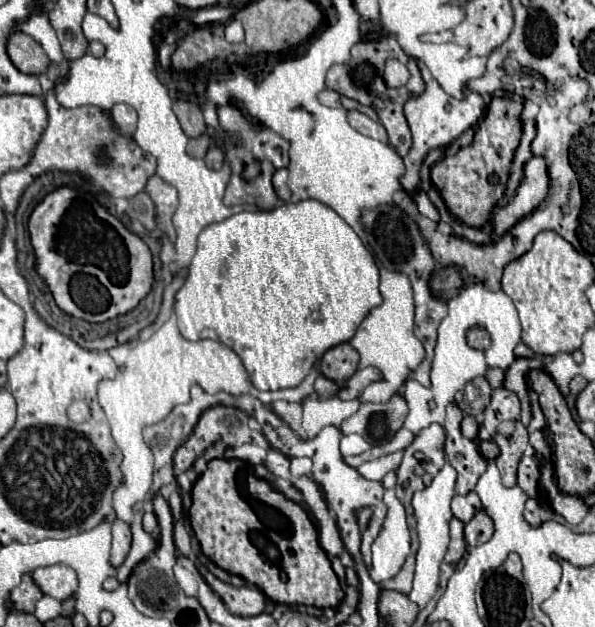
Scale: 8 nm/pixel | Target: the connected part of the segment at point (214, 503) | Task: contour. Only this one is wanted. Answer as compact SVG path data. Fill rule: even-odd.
M211 460L193 486L189 520L203 554L229 574L241 576L257 586L271 602L335 608L343 600L339 578L317 542L313 522L299 504L287 500L279 490L269 486L269 482L259 480L249 462ZM255 530L269 538L267 542L271 548L275 546L275 560L267 558L253 546L249 534Z

